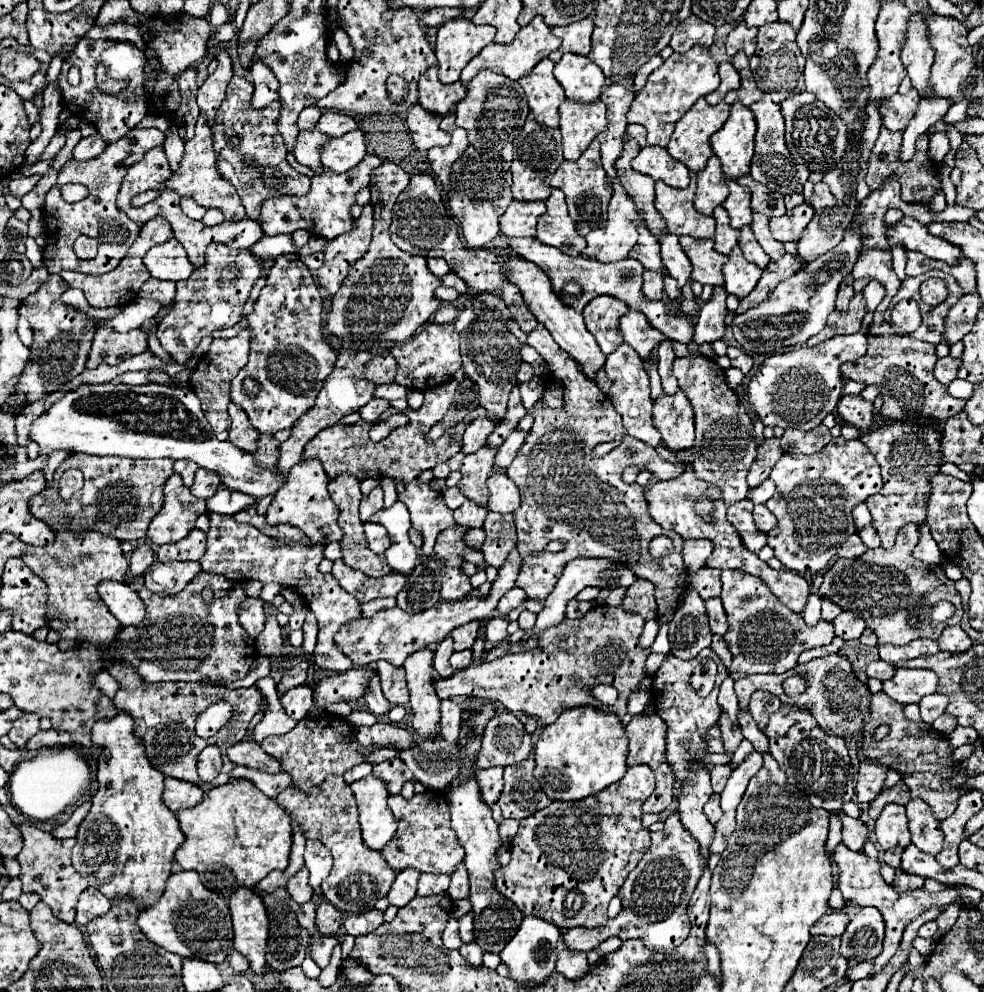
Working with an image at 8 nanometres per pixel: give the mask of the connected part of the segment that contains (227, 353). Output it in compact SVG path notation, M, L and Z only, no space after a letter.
M240 331L240 335L232 339L214 339L210 345L210 351L200 357L190 377L190 389L202 401L202 411L208 423L212 425L216 439L220 441L228 437L228 429L230 429L230 417L226 413L226 407L230 403L230 381L248 361L248 349L250 349L250 331Z

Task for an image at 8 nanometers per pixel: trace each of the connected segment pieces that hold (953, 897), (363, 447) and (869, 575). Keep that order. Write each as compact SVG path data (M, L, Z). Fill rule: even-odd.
M842 843L836 847L834 855L832 855L832 861L836 863L838 867L838 889L842 891L844 899L852 905L858 905L858 907L878 907L884 915L884 921L886 921L886 939L884 939L884 949L882 949L882 955L878 955L874 959L874 969L870 975L878 973L886 963L888 959L898 951L898 945L900 945L900 939L902 939L902 933L906 929L906 925L916 919L918 915L922 915L924 911L932 909L932 907L940 907L940 909L946 909L950 903L962 903L962 895L960 895L960 887L956 885L948 885L946 889L938 891L938 893L926 893L924 889L914 889L914 891L904 891L904 893L898 893L894 891L892 885L888 885L882 875L880 875L880 867L878 867L878 861L866 857L866 853L862 851L850 851L848 847L844 847Z
M452 378L440 387L428 389L424 393L424 405L420 409L416 409L414 415L410 415L412 423L406 427L392 429L390 435L378 443L374 443L368 437L368 431L372 429L374 423L366 423L362 419L354 425L336 423L334 427L326 427L314 439L310 439L310 443L306 445L304 457L318 457L330 479L334 479L342 473L350 473L358 481L364 481L368 477L374 477L374 479L392 477L396 483L410 483L412 479L418 477L420 471L434 469L438 463L448 461L452 455L456 455L462 449L462 433L464 433L466 425L470 423L470 417L466 417L460 423L446 429L446 433L436 441L424 441L424 437L422 437L434 423L444 419L444 415L452 407L458 384L459 382Z
M908 523L898 531L896 545L890 551L874 549L866 551L858 559L838 559L824 575L820 593L830 597L842 609L860 615L866 621L866 627L876 633L878 645L908 645L914 639L940 637L944 625L930 627L926 621L922 621L922 627L914 627L910 625L910 621L906 621L906 617L914 611L914 603L918 603L918 599L928 599L928 603L948 599L954 607L962 607L960 595L958 591L954 591L954 581L944 575L944 569L914 559L912 549L916 547L916 543L918 527L914 523Z

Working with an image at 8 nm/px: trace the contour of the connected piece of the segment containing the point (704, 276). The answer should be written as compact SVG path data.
M680 237L680 245L692 263L692 281L700 281L702 285L722 285L722 265L726 263L726 255L714 251L712 239L696 239L696 237Z

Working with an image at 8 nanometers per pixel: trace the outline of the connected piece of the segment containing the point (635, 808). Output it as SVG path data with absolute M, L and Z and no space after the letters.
M632 765L628 767L626 775L614 783L612 787L606 787L606 791L600 791L598 795L592 795L592 797L586 797L586 799L580 799L580 801L552 801L552 805L544 807L542 811L536 811L534 815L526 817L526 819L520 819L520 829L516 833L516 837L512 839L512 859L506 867L498 867L494 871L494 887L500 895L504 895L506 899L510 899L524 915L538 915L550 923L554 923L556 927L560 929L572 929L572 927L586 927L586 929L594 929L594 927L600 927L604 925L610 917L606 913L608 909L608 903L614 895L618 895L618 889L622 887L622 883L626 881L626 875L638 865L638 859L642 859L642 855L646 853L646 847L650 847L650 831L642 827L640 819L642 819L642 803L646 801L646 797L650 797L654 789L654 773L650 771L650 767L646 765Z

